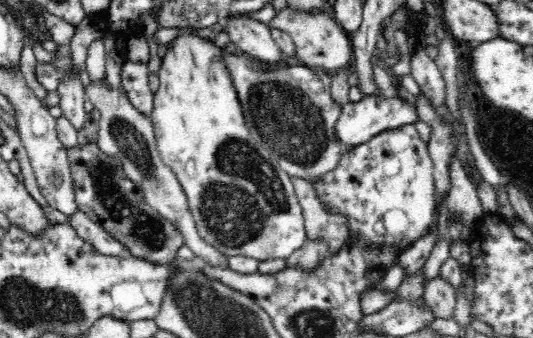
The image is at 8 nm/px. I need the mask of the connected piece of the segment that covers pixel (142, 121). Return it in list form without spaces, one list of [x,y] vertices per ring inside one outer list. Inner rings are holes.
[[[104,79],[85,80],[85,94],[102,115],[97,140],[100,150],[105,155],[114,157],[124,169],[126,177],[142,187],[146,205],[175,224],[174,227],[182,234],[183,244],[186,244],[195,256],[203,258],[210,267],[230,269],[228,256],[214,245],[208,244],[207,240],[204,240],[197,231],[194,215],[188,205],[188,197],[186,197],[178,177],[167,164],[164,164],[157,149],[151,120],[134,108],[122,87],[114,90]]]

